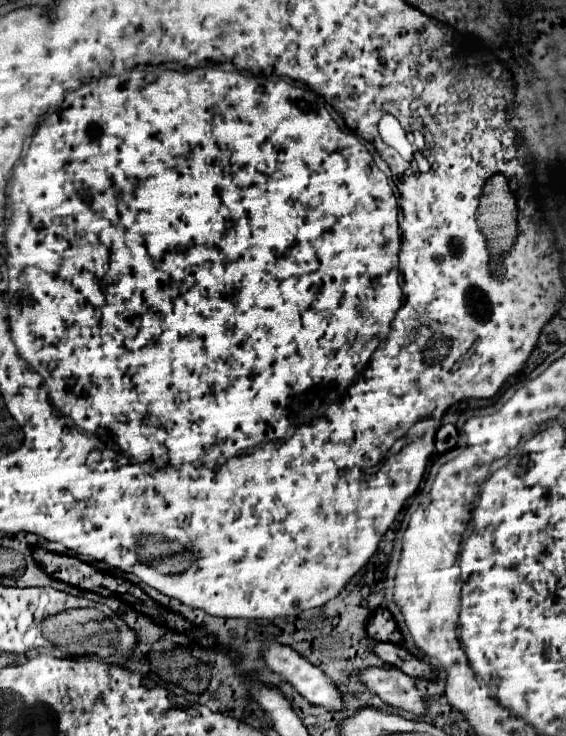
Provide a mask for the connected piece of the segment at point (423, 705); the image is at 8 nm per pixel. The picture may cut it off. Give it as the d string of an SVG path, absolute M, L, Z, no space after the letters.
M367 668L361 672L367 690L377 694L389 706L423 716L429 708L427 698L415 688L415 680L399 668Z

